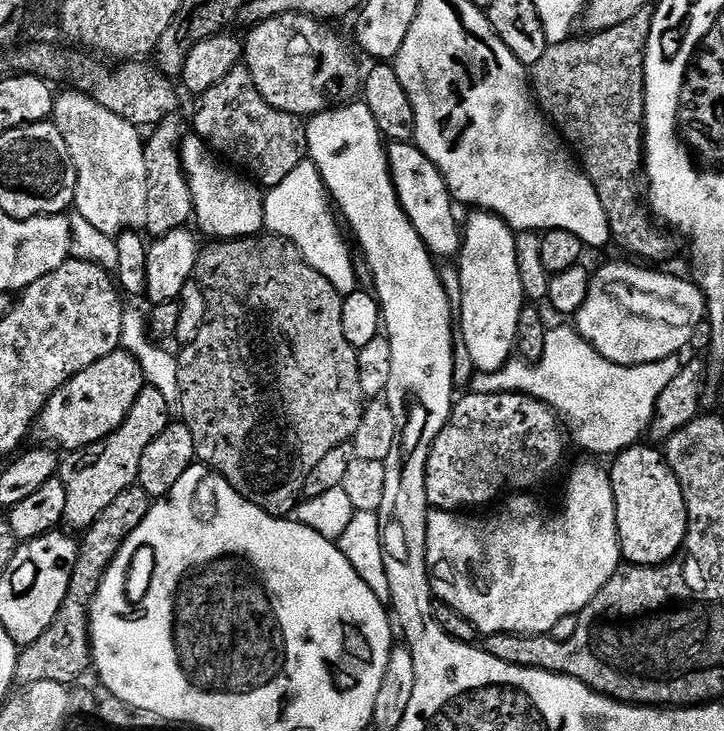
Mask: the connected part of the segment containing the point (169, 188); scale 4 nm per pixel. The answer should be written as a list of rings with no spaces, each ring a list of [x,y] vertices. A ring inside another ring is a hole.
[[[169,118],[155,125],[152,137],[147,137],[146,148],[151,153],[148,161],[148,177],[146,178],[146,222],[144,228],[149,237],[159,238],[170,234],[174,230],[185,227],[193,219],[192,195],[188,190],[188,179],[180,167],[179,159],[174,158],[182,139],[180,124],[176,118]],[[156,152],[156,153],[152,153]],[[172,152],[172,156],[170,153]]]

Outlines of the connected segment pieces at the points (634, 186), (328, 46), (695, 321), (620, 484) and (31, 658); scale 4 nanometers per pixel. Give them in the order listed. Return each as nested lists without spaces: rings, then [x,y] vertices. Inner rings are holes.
[[[648,10],[639,12],[634,18],[622,22],[610,30],[585,35],[585,40],[569,38],[562,44],[551,45],[546,50],[546,54],[542,54],[542,58],[538,58],[538,62],[531,65],[530,68],[530,88],[534,93],[535,103],[538,105],[539,111],[554,125],[555,131],[566,141],[567,147],[574,153],[580,167],[584,169],[584,172],[590,178],[590,182],[602,202],[602,210],[606,210],[606,218],[610,222],[610,230],[612,231],[612,240],[615,243],[620,243],[630,255],[641,256],[644,259],[641,261],[644,262],[652,262],[648,260],[668,260],[672,256],[671,238],[663,236],[659,232],[661,229],[658,227],[657,221],[650,215],[649,209],[642,199],[642,173],[646,168],[646,157],[644,155],[644,55],[650,38],[651,25],[652,12]]]
[[[288,12],[284,16],[272,16],[268,20],[261,20],[251,29],[248,37],[243,37],[243,67],[250,70],[254,78],[254,86],[258,86],[258,94],[266,98],[270,106],[280,112],[285,112],[297,118],[311,118],[320,112],[329,111],[334,102],[341,96],[341,101],[353,99],[352,91],[357,91],[356,64],[350,53],[344,49],[344,44],[331,32],[329,25],[317,23],[308,16],[296,16]]]
[[[604,264],[594,272],[586,302],[576,311],[574,327],[599,356],[627,368],[671,360],[684,348],[692,331],[706,320],[704,293],[691,279],[651,272],[651,267]]]
[[[640,447],[624,449],[610,464],[616,525],[620,535],[620,555],[632,566],[659,566],[669,563],[683,549],[688,533],[688,507],[684,501],[682,486],[665,457],[657,449],[656,453],[652,448]]]
[[[133,486],[125,490],[125,492],[118,494],[118,498],[114,498],[114,502],[110,502],[110,506],[106,506],[106,510],[102,510],[100,517],[83,533],[84,540],[82,536],[78,544],[76,564],[72,568],[72,581],[68,586],[68,593],[57,612],[57,616],[53,618],[52,624],[37,641],[25,647],[19,653],[15,679],[21,685],[49,680],[50,682],[58,682],[68,686],[71,685],[71,680],[78,679],[87,668],[89,671],[92,658],[92,649],[90,647],[90,605],[92,598],[96,594],[97,586],[100,585],[101,576],[104,575],[104,571],[116,556],[120,543],[128,537],[132,529],[140,525],[140,519],[147,514],[149,507],[150,497],[138,486]]]

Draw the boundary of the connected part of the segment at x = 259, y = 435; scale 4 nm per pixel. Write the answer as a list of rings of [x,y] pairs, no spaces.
[[[271,234],[242,236],[239,240],[221,240],[209,245],[209,248],[200,248],[194,273],[195,283],[200,285],[206,302],[206,318],[202,322],[202,330],[198,330],[198,338],[194,338],[192,344],[183,345],[178,352],[179,419],[194,438],[196,460],[199,463],[208,465],[213,472],[227,478],[238,494],[245,496],[251,504],[257,504],[264,512],[288,514],[298,503],[306,473],[318,466],[326,454],[337,451],[343,445],[340,444],[343,440],[344,443],[351,441],[365,410],[360,394],[358,352],[350,346],[350,342],[346,342],[346,334],[342,334],[344,297],[334,290],[334,286],[330,286],[330,282],[326,282],[326,278],[322,278],[322,274],[318,274],[304,261],[293,244]]]

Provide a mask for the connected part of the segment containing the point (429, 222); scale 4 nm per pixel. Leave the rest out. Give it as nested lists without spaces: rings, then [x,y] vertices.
[[[389,143],[386,148],[388,154],[388,169],[392,171],[392,181],[396,187],[396,196],[404,207],[408,221],[414,226],[414,230],[422,238],[422,242],[432,253],[433,257],[440,256],[455,257],[460,251],[462,243],[462,228],[456,225],[456,216],[452,213],[454,201],[448,192],[446,182],[442,174],[422,154],[422,150],[415,143],[398,144]]]

